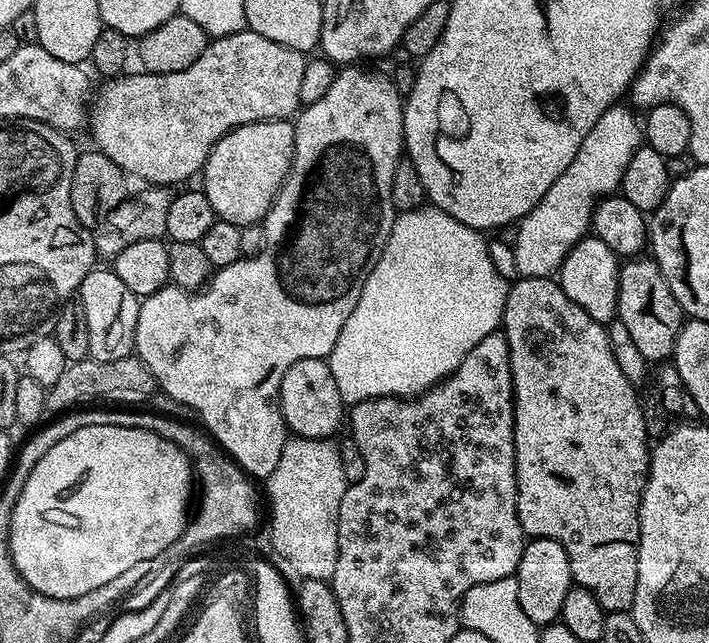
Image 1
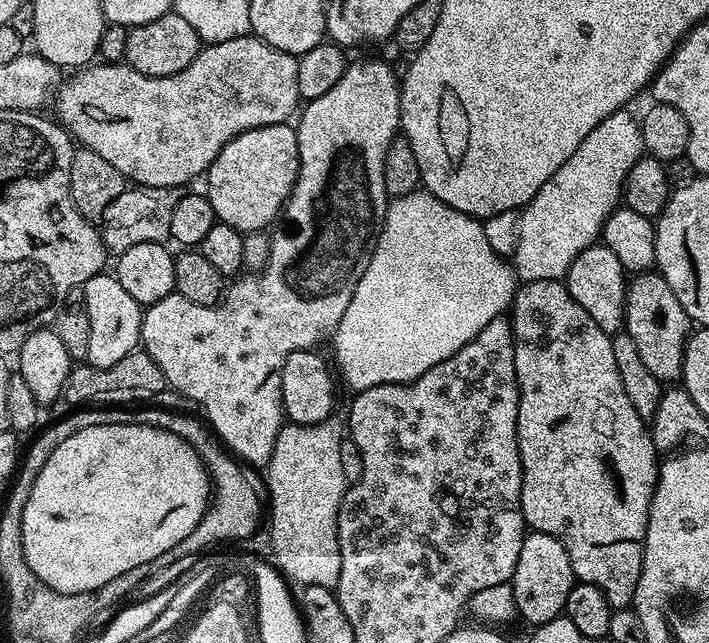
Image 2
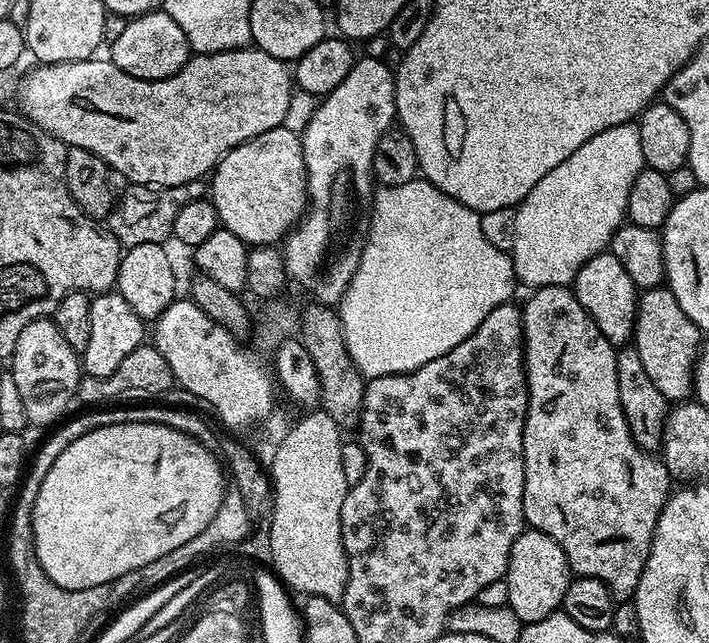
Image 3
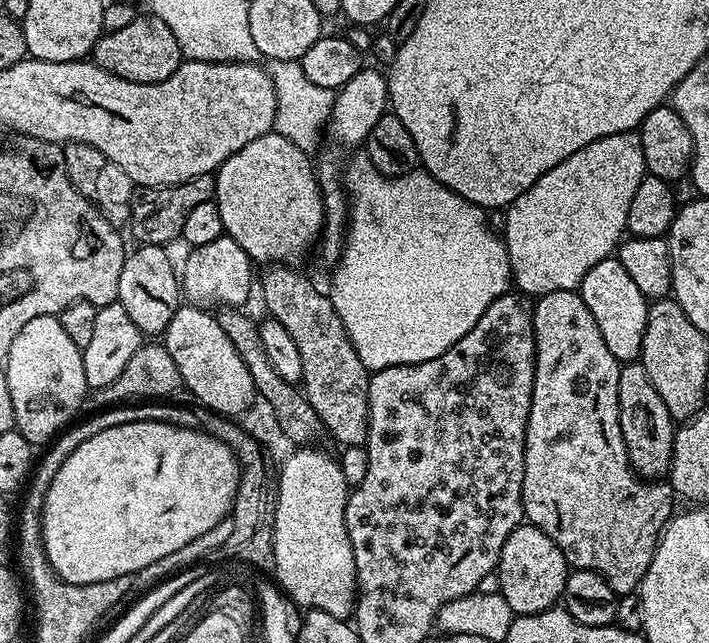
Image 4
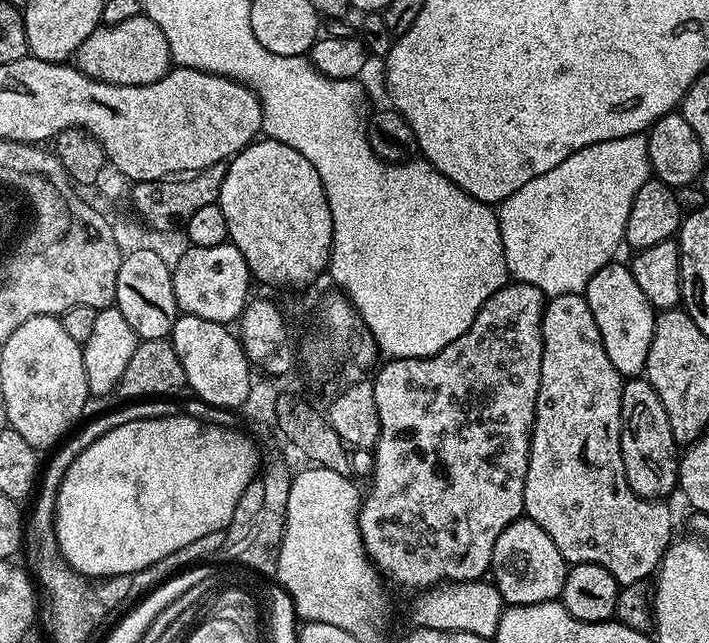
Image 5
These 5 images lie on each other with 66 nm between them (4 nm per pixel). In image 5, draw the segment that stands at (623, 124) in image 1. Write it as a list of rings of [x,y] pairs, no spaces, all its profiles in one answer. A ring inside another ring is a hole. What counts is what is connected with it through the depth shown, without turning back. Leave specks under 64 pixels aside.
[[[637,134],[614,138],[610,142],[594,142],[594,146],[586,146],[582,150],[570,154],[562,162],[558,162],[558,166],[554,166],[554,170],[546,170],[546,174],[538,174],[538,178],[530,178],[530,182],[526,182],[526,186],[514,190],[514,194],[510,194],[510,198],[506,198],[498,205],[500,233],[502,234],[502,246],[506,254],[509,277],[521,284],[534,286],[548,298],[562,294],[583,294],[588,289],[590,278],[594,278],[594,274],[598,274],[598,270],[602,270],[602,266],[613,263],[615,256],[612,255],[622,248],[626,222],[630,218],[630,206],[634,206],[634,194],[638,194],[638,190],[642,190],[642,186],[652,175],[652,163],[648,157],[647,135]]]

